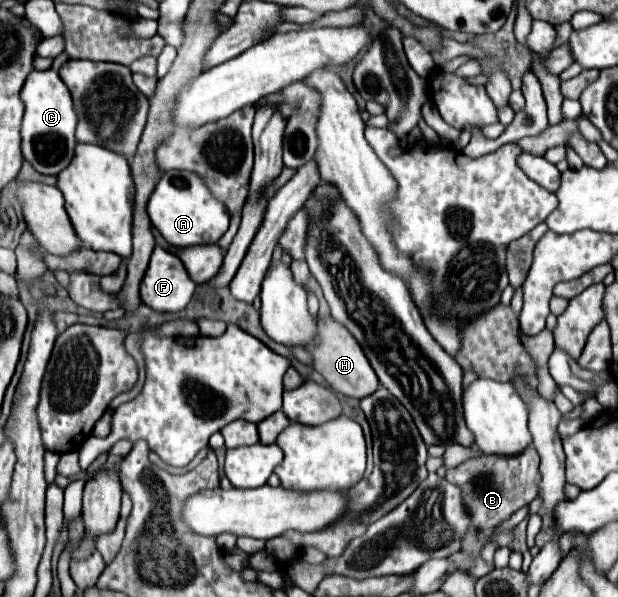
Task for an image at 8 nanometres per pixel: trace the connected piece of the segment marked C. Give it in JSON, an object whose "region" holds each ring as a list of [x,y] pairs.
{"region":[[[33,70],[21,88],[21,100],[25,104],[25,114],[21,124],[23,158],[31,162],[39,174],[57,176],[63,168],[69,166],[77,144],[75,140],[77,114],[73,110],[71,94],[55,70],[43,70],[43,72]]]}

